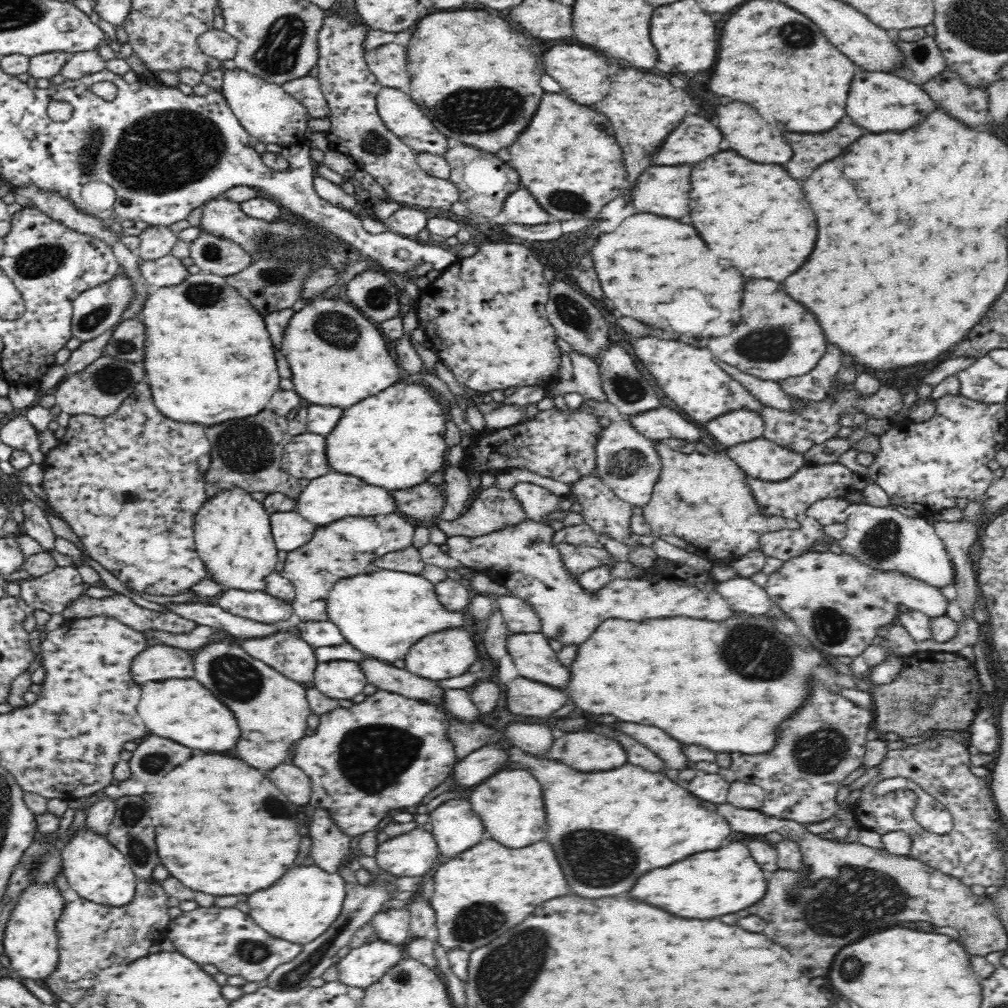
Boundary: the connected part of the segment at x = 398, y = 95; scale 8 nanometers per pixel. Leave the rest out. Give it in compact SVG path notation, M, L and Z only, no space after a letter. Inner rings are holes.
M382 87L377 92L377 109L388 129L397 134L402 142L412 147L415 152L442 155L447 149L447 138L439 133L439 130L430 122L430 119L406 90Z

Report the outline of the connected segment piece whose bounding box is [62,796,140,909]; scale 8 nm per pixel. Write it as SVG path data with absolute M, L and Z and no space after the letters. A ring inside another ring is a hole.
M101 796L101 800L86 812L84 828L64 848L62 864L70 890L94 905L116 909L125 908L135 900L140 879L124 855L105 840L112 815L113 800Z

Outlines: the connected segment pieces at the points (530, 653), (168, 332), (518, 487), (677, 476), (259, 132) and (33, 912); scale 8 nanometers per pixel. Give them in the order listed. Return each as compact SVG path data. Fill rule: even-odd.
M511 633L506 650L512 656L520 678L544 684L564 694L570 690L570 668L558 660L556 650L550 646L544 633Z
M203 272L202 274L191 274L180 286L172 286L172 288L155 288L153 289L148 300L144 302L144 308L139 312L139 319L145 328L145 348L143 352L143 362L145 376L144 381L149 386L152 405L162 417L166 417L169 421L182 423L184 425L197 425L205 430L231 422L234 420L243 420L243 418L254 417L262 413L266 408L270 396L274 394L274 388L278 388L278 372L274 366L274 358L272 358L272 348L270 348L270 338L268 332L264 330L264 322L262 318L250 308L246 300L242 300L237 292L234 292L225 282L223 278Z
M516 482L510 486L508 493L519 502L526 517L538 522L559 508L559 496L532 482Z
M657 442L663 463L643 515L651 535L686 554L705 557L712 563L731 562L744 554L764 554L762 538L798 528L790 519L768 514L754 495L748 474L730 457L728 450L711 448L707 453L677 452Z
M222 68L220 91L227 107L239 125L260 144L278 144L285 149L308 144L306 138L310 114L294 95L286 92L281 84L268 82L241 68Z
M29 887L16 902L3 930L2 952L8 956L12 970L24 978L45 982L60 962L55 922L62 912L64 900L56 888Z

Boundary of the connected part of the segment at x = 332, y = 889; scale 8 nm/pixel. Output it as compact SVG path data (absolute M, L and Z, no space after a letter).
M316 864L294 866L286 872L286 878L278 880L274 886L248 896L248 914L268 934L305 946L323 934L339 915L347 886L339 875L332 876Z

